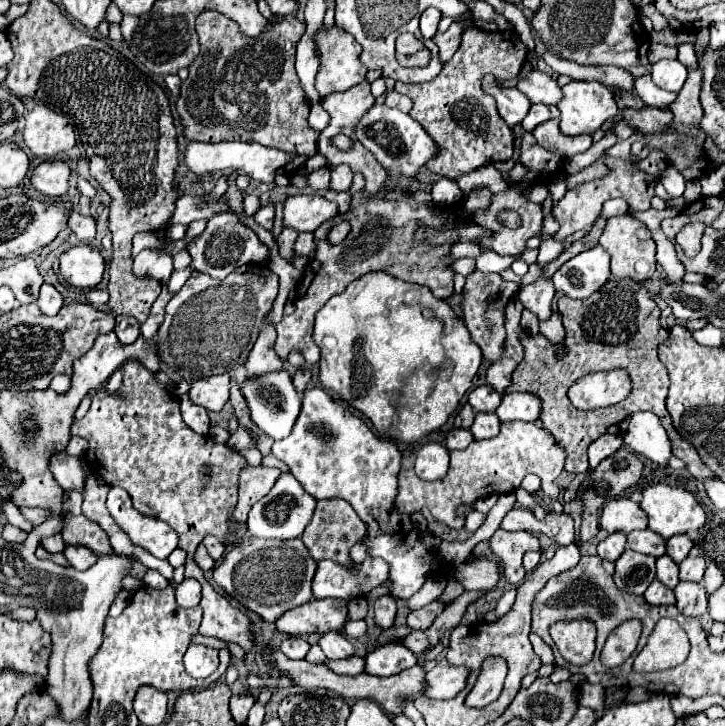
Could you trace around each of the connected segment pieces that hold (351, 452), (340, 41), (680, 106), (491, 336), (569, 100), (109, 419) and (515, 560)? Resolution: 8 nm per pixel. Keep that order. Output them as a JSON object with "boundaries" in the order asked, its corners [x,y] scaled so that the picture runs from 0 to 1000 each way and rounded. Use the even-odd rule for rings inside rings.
{"boundaries":[[[[422,536],[403,596],[375,613],[375,627],[400,640],[406,657],[430,685],[472,685],[483,690],[497,715],[508,723],[508,740],[502,740],[502,748],[510,751],[510,764],[527,767],[538,775],[535,809],[543,822],[566,825],[585,800],[601,789],[577,770],[596,764],[579,748],[579,731],[568,726],[560,709],[541,701],[549,671],[546,654],[552,649],[549,616],[541,607],[516,599],[497,574],[488,574],[472,558],[461,555],[447,536]]],[[[463,37],[452,45],[441,40],[439,67],[441,92],[436,103],[436,125],[441,134],[461,125],[477,125],[502,112],[505,92],[494,84],[499,65],[486,48],[472,45]]],[[[964,94],[950,96],[943,120],[938,123],[935,134],[923,146],[930,158],[924,180],[961,186],[971,157],[966,142],[968,106],[968,98]]],[[[657,371],[643,382],[643,393],[637,401],[634,420],[640,431],[640,445],[651,461],[651,470],[659,472],[673,500],[684,500],[684,494],[690,494],[690,489],[695,486],[695,423],[701,420],[701,412],[692,401],[698,390],[701,387],[695,387],[687,376],[665,376]]],[[[786,112],[775,120],[775,139],[770,142],[772,150],[772,180],[778,186],[800,186],[800,183],[819,183],[825,180],[839,164],[852,156],[852,145],[847,139],[844,125],[828,112]]],[[[174,497],[168,511],[168,533],[157,541],[149,541],[146,533],[135,536],[119,574],[102,580],[99,599],[116,602],[124,613],[119,635],[127,654],[138,657],[146,668],[174,674],[193,707],[223,715],[246,734],[246,753],[259,762],[254,792],[273,798],[279,806],[276,836],[281,847],[273,869],[279,875],[323,883],[342,902],[350,894],[350,861],[345,850],[309,820],[298,817],[281,798],[279,784],[265,773],[270,753],[284,737],[295,737],[312,748],[317,734],[314,718],[328,690],[328,657],[342,638],[328,621],[298,613],[290,602],[279,602],[257,588],[246,547],[237,547],[226,536],[229,530],[215,528],[199,503]],[[279,640],[290,640],[292,646],[292,657],[284,668],[279,668]]],[[[687,729],[676,742],[676,753],[690,773],[695,798],[703,806],[714,806],[726,792],[720,781],[720,767],[726,759],[745,759],[745,745],[726,731],[701,734],[695,729]]]]}

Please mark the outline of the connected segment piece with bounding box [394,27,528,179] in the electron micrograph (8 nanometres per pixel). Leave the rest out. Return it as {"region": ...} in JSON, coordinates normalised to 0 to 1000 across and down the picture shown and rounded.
{"region":[[[646,37],[637,45],[634,67],[612,87],[601,109],[579,117],[552,112],[543,117],[549,128],[568,136],[571,147],[566,161],[579,167],[590,186],[607,200],[607,213],[590,225],[593,236],[618,247],[632,247],[662,227],[706,219],[709,180],[690,161],[681,136],[662,125],[662,112],[670,101],[681,101],[690,109],[709,109],[726,84],[726,73],[728,67],[712,43],[662,43]]]}

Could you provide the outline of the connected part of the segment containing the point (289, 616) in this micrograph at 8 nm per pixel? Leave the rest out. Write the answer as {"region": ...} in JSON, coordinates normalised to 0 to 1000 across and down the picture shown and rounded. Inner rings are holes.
{"region":[[[433,825],[425,833],[414,833],[394,842],[381,864],[386,872],[414,875],[414,872],[450,872],[472,869],[480,850],[480,831],[474,825]]]}

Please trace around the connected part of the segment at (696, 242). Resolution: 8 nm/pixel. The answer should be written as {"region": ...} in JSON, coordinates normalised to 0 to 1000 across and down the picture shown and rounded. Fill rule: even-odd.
{"region":[[[952,306],[932,324],[932,335],[935,335],[935,337],[943,343],[943,348],[952,351],[952,354],[957,354],[957,351],[963,348],[963,343],[966,343],[968,313],[971,313],[971,310],[966,310],[966,306]]]}

